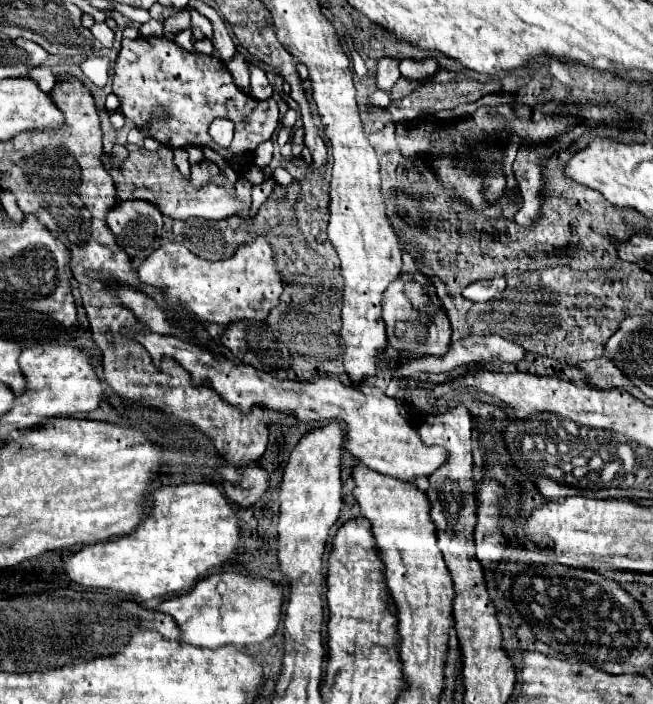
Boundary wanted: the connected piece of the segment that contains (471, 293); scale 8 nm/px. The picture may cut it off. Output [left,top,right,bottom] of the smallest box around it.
[463,277,507,303]

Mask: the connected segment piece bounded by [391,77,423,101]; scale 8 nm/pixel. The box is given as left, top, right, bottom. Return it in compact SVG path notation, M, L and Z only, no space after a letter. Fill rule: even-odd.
M399 77L399 81L395 83L395 87L391 89L391 99L403 99L405 95L409 95L411 91L415 91L417 87L421 87L423 81L409 81L407 77Z

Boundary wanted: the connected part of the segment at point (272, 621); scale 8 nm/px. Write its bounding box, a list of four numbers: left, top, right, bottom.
[157,573,281,649]

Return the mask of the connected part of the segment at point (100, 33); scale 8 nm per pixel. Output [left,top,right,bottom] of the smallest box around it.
[91,29,115,49]

